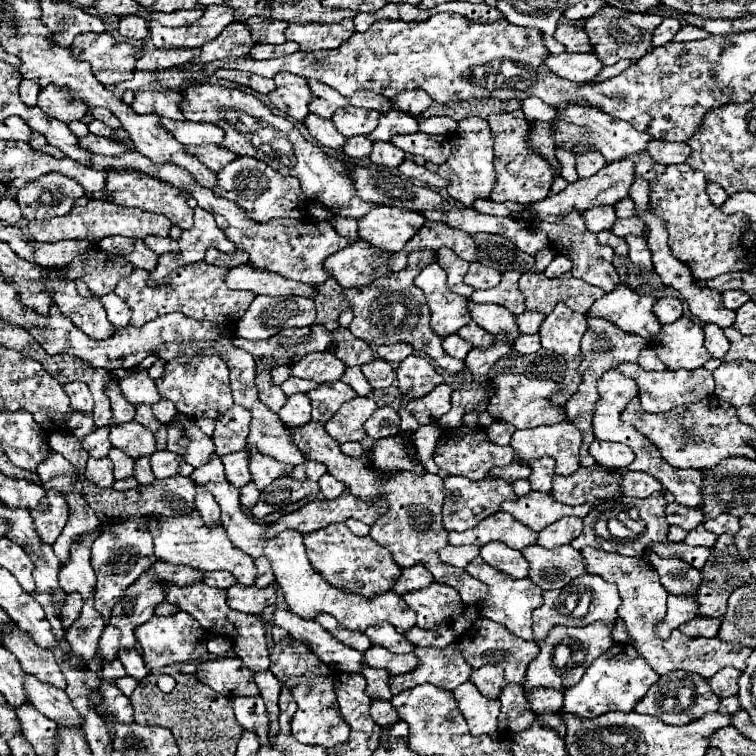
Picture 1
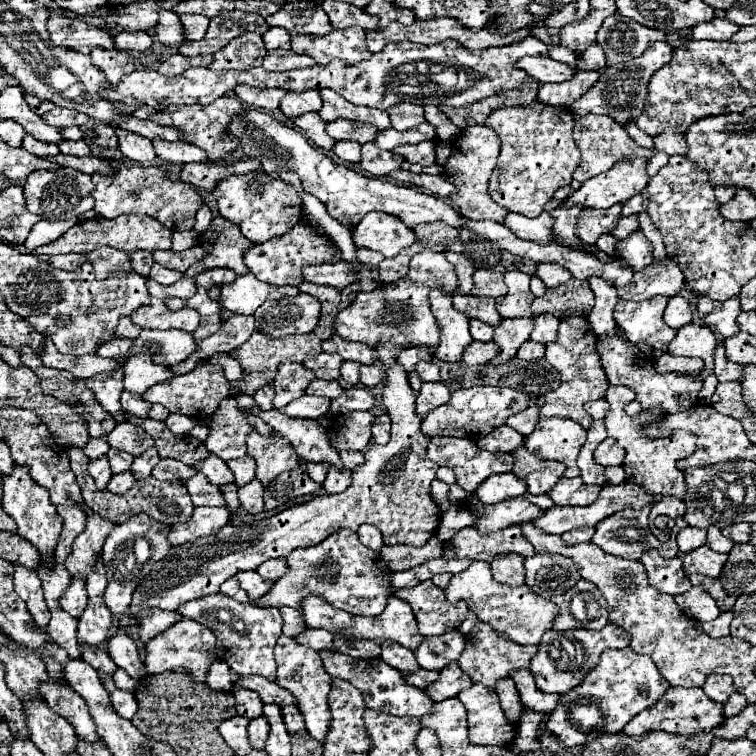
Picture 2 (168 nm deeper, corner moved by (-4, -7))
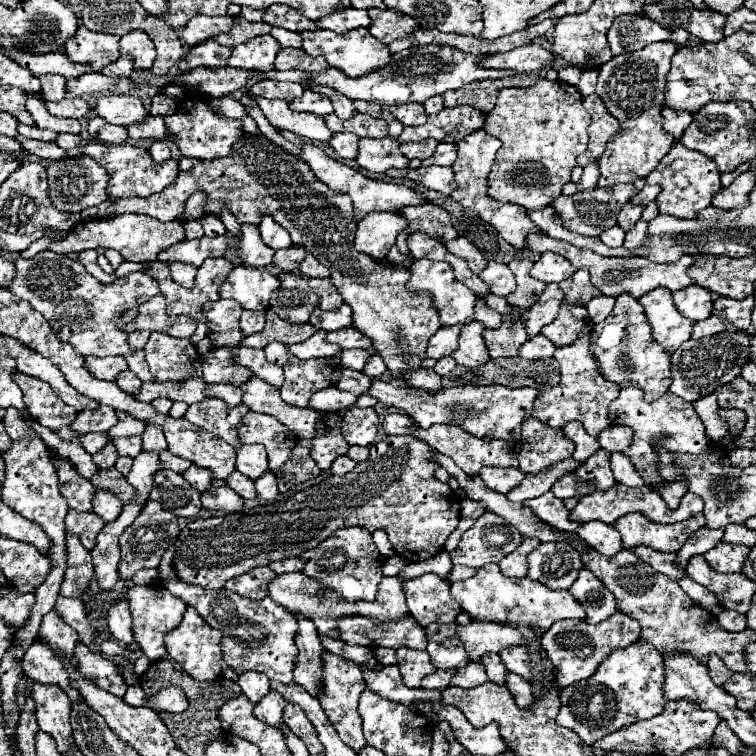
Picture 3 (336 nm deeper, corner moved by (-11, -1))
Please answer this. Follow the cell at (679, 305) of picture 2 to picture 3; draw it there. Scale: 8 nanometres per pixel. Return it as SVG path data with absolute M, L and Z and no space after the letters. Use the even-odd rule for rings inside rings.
M688 286L674 294L674 304L680 314L684 314L688 320L698 322L712 314L712 298L710 292L702 286Z

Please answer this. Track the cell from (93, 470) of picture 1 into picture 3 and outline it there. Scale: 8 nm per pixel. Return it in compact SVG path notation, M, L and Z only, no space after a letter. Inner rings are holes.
M108 442L106 448L102 448L100 452L96 452L96 454L92 456L94 464L98 466L98 470L110 470L110 468L114 466L116 458L118 458L118 454L116 454L116 448L114 448L112 442Z

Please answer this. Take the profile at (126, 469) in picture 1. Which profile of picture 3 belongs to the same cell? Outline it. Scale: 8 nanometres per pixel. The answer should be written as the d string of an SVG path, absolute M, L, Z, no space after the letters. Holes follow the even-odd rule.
M130 436L130 438L116 438L112 440L120 456L130 456L136 458L142 452L142 438L140 436Z

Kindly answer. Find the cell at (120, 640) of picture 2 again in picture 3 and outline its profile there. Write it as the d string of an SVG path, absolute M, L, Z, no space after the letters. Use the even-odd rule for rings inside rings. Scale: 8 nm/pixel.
M120 600L118 604L110 606L108 610L108 628L116 642L120 644L132 644L134 632L132 632L132 616L128 610L128 602Z

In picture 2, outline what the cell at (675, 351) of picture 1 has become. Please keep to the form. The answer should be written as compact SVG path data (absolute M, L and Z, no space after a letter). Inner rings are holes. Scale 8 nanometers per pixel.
M687 324L677 330L677 338L669 344L669 354L675 356L699 356L705 360L705 370L713 372L713 352L717 338L709 326Z

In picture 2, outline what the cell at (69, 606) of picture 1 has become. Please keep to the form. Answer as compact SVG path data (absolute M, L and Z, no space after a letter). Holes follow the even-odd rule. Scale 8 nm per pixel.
M71 578L69 590L61 594L61 608L69 612L73 618L79 618L87 606L87 592L85 592L85 580L81 578Z

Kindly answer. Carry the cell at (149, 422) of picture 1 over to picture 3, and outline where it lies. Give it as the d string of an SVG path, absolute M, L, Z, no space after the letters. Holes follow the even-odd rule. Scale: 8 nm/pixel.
M128 370L128 372L124 372L124 376L120 376L120 380L116 380L116 384L118 384L124 392L128 392L130 396L136 396L138 390L140 390L142 380L140 380L132 370Z

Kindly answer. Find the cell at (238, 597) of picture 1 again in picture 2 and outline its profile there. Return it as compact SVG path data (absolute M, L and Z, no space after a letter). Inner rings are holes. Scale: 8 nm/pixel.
M339 530L317 546L293 550L287 556L287 564L289 572L279 578L269 594L257 602L259 606L291 606L299 610L301 602L311 594L349 614L379 616L387 606L389 582L393 572L389 570L389 566L385 566L385 562L381 562L381 554L361 544L357 532Z

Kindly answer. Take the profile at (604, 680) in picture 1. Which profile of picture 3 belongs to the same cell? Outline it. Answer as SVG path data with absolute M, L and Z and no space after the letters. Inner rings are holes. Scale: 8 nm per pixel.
M638 640L628 648L616 648L600 664L600 668L588 678L570 684L560 692L558 724L574 730L584 744L592 746L606 734L616 732L622 726L648 720L664 710L664 658L652 644Z

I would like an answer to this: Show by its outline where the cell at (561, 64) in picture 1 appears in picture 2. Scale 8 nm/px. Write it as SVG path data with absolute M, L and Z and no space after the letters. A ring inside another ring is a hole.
M525 56L515 62L519 70L525 70L529 76L533 76L539 82L565 82L573 78L573 68L569 68L563 62L557 62L549 56Z

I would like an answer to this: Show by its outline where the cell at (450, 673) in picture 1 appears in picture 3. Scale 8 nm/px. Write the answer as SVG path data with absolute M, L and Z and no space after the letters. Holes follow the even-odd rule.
M468 662L464 668L458 668L454 678L450 680L450 686L460 686L460 688L474 688L488 682L488 676L484 672L482 664L472 664Z

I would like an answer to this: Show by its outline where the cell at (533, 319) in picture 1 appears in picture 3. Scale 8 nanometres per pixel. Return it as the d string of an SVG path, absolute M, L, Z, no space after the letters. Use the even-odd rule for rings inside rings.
M562 306L558 316L542 328L542 334L554 342L554 346L568 346L580 332L590 332L592 322L584 306Z

